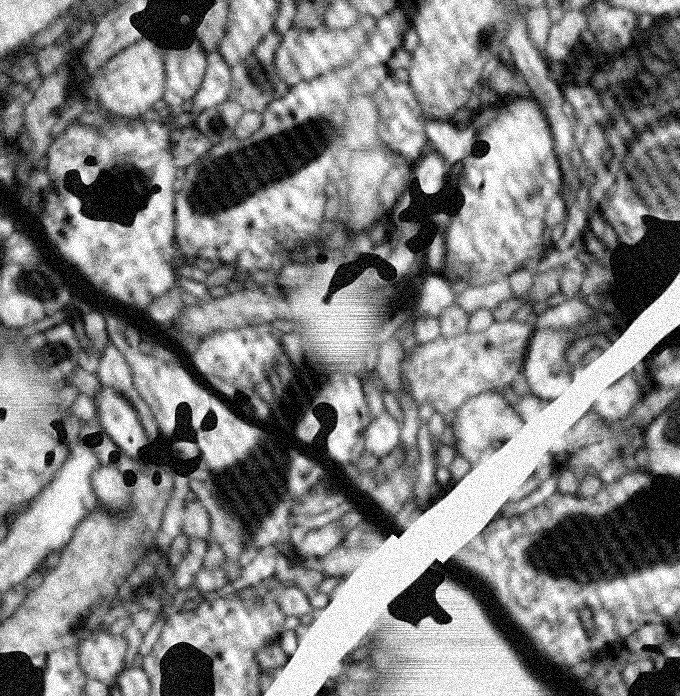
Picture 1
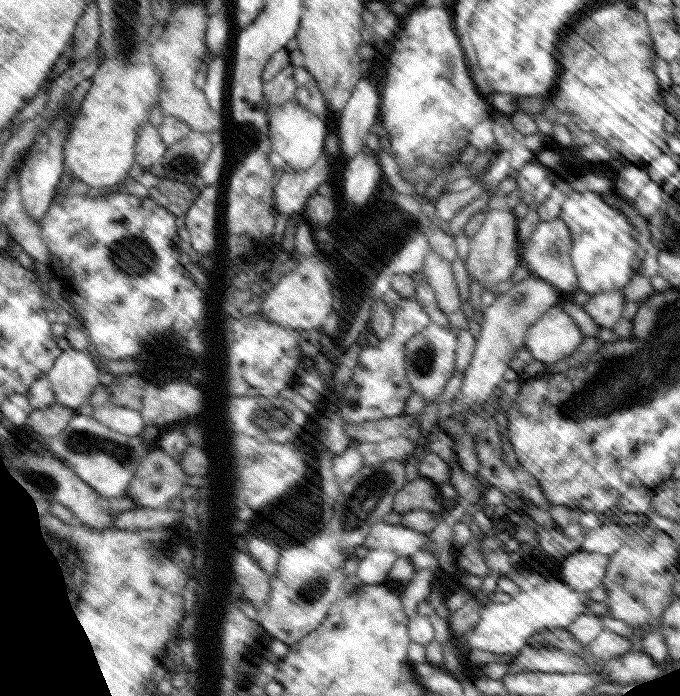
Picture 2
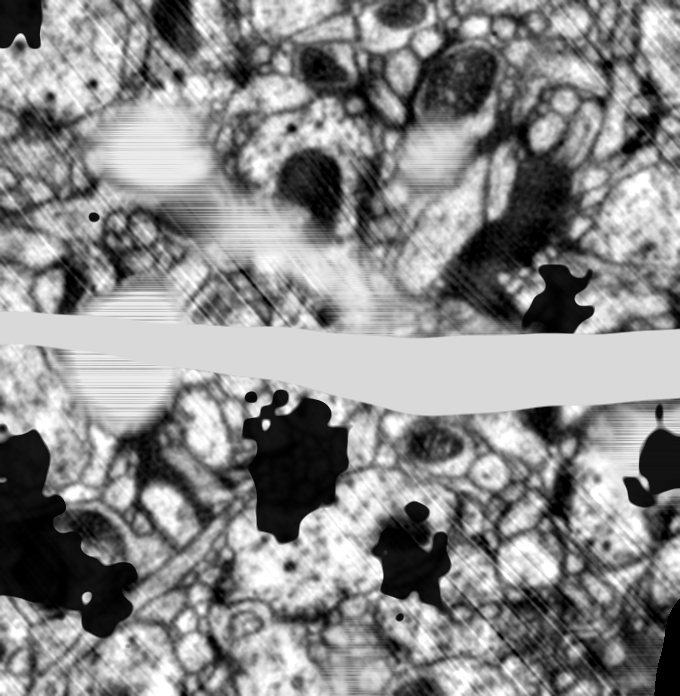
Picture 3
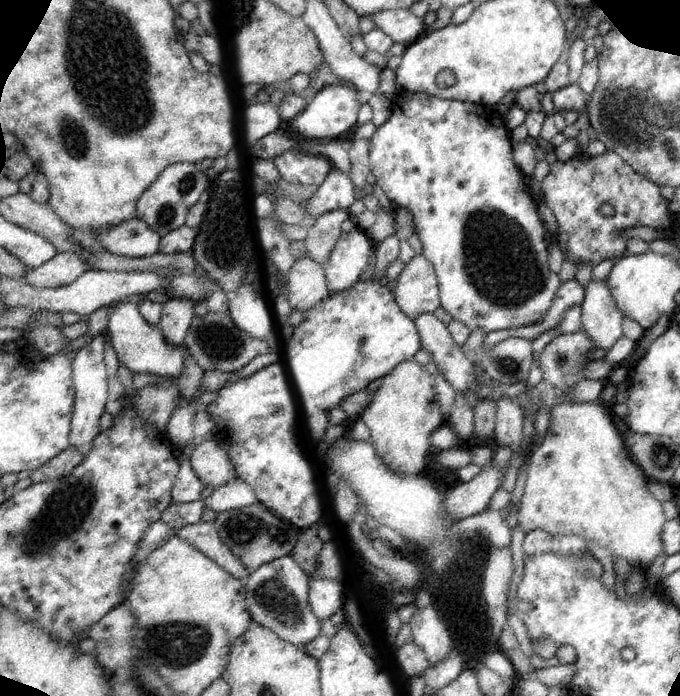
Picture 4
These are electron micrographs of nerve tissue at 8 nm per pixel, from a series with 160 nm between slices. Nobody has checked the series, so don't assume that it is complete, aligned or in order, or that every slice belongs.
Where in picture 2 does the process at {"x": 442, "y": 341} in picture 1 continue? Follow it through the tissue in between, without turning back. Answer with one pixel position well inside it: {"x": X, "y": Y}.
{"x": 493, "y": 250}

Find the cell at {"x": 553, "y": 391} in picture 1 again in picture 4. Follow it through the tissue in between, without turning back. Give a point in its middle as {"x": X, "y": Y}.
{"x": 601, "y": 319}

